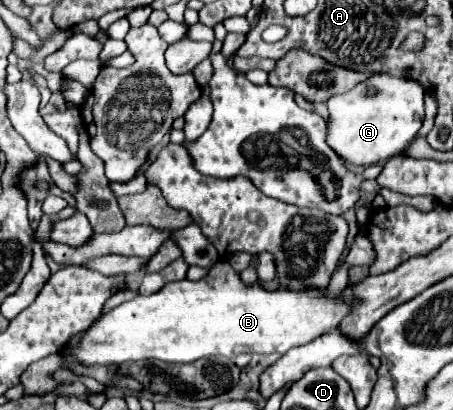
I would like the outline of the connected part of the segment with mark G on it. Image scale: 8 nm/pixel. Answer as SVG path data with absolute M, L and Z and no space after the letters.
M384 73L370 77L348 93L330 97L326 103L332 117L328 123L328 145L352 165L386 163L390 157L400 155L420 131L424 121L424 93L426 89L418 81Z

